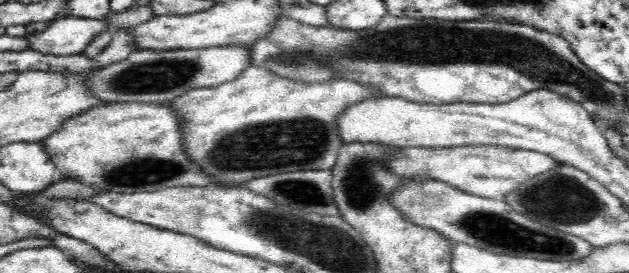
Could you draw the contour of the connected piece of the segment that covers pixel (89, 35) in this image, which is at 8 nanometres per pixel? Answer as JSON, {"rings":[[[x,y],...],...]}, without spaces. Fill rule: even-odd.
{"rings":[[[107,16],[101,19],[58,18],[40,34],[26,34],[30,49],[44,54],[70,56],[80,54],[92,42],[94,36],[108,31],[110,23]]]}

